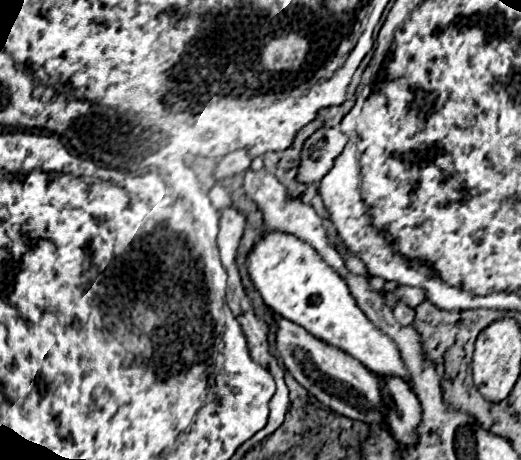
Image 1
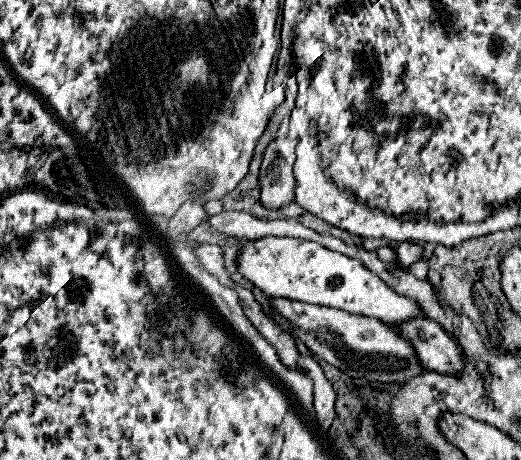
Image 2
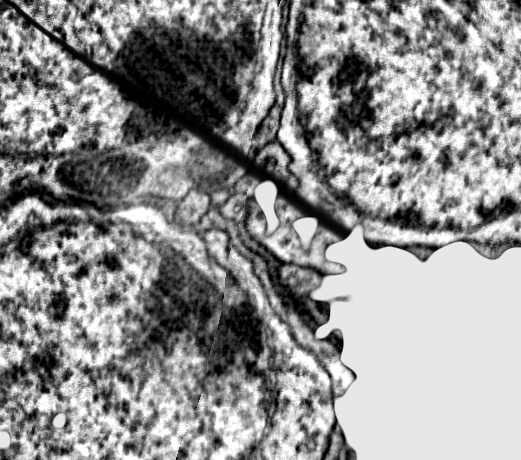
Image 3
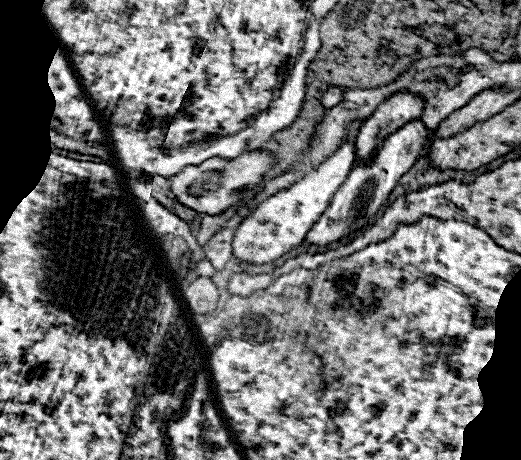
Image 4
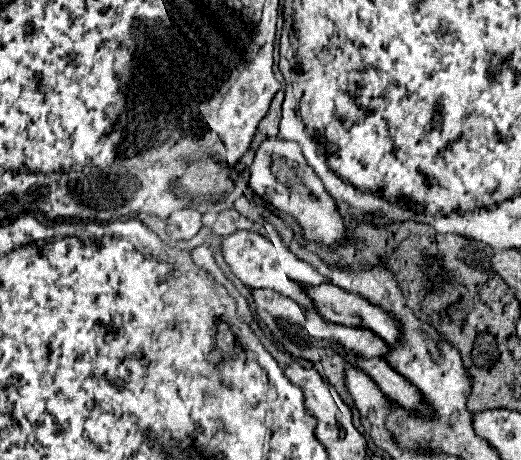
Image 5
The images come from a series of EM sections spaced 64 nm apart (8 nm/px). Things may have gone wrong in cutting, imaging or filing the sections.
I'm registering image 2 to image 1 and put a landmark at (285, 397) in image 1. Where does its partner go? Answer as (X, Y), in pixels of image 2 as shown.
(330, 390)

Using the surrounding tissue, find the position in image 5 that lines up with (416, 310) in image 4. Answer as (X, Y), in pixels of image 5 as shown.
(233, 426)

